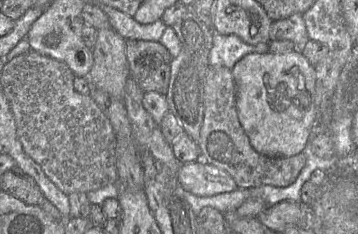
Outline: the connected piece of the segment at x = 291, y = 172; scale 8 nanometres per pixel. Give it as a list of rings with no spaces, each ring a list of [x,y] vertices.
[[[210,66],[204,86],[204,118],[200,130],[201,159],[227,172],[238,188],[259,186],[288,187],[295,182],[305,166],[303,152],[292,157],[267,157],[258,153],[250,143],[236,109],[236,85],[229,68]]]

